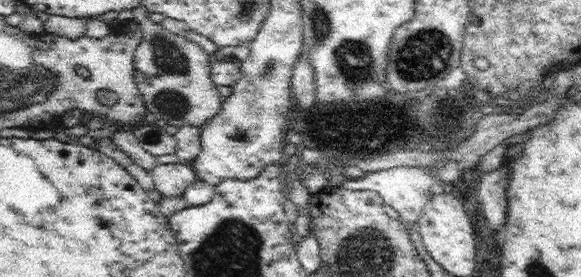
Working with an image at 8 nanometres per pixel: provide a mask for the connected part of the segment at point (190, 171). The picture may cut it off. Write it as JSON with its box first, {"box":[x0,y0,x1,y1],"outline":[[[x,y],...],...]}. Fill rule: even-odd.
{"box":[151,162,198,197],"outline":[[[188,162],[158,163],[151,174],[157,191],[167,197],[182,196],[184,191],[198,179],[193,166]]]}

